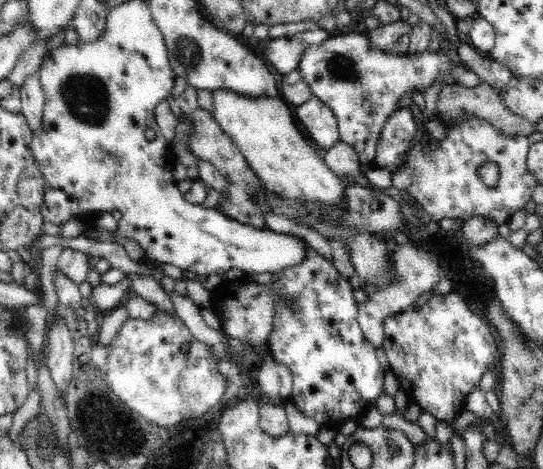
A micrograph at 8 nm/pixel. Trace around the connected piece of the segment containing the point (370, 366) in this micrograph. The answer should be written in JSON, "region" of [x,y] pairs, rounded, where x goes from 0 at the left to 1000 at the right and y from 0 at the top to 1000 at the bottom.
{"region":[[[567,525],[567,539],[558,559],[551,559],[551,563],[543,563],[543,567],[532,567],[532,571],[517,571],[517,576],[506,582],[503,601],[495,601],[492,608],[495,608],[495,625],[501,629],[501,635],[505,635],[505,648],[508,648],[508,678],[503,682],[503,708],[499,708],[499,716],[495,716],[492,755],[495,761],[503,761],[506,770],[517,772],[536,787],[540,814],[532,853],[540,857],[562,887],[578,891],[587,904],[595,904],[595,908],[621,910],[624,904],[646,891],[661,898],[670,878],[687,866],[694,849],[707,838],[707,802],[713,789],[698,776],[698,768],[691,757],[694,744],[685,733],[680,733],[680,727],[672,721],[670,708],[659,689],[661,652],[657,640],[652,635],[652,616],[646,612],[643,595],[628,588],[628,582],[610,559]]]}

